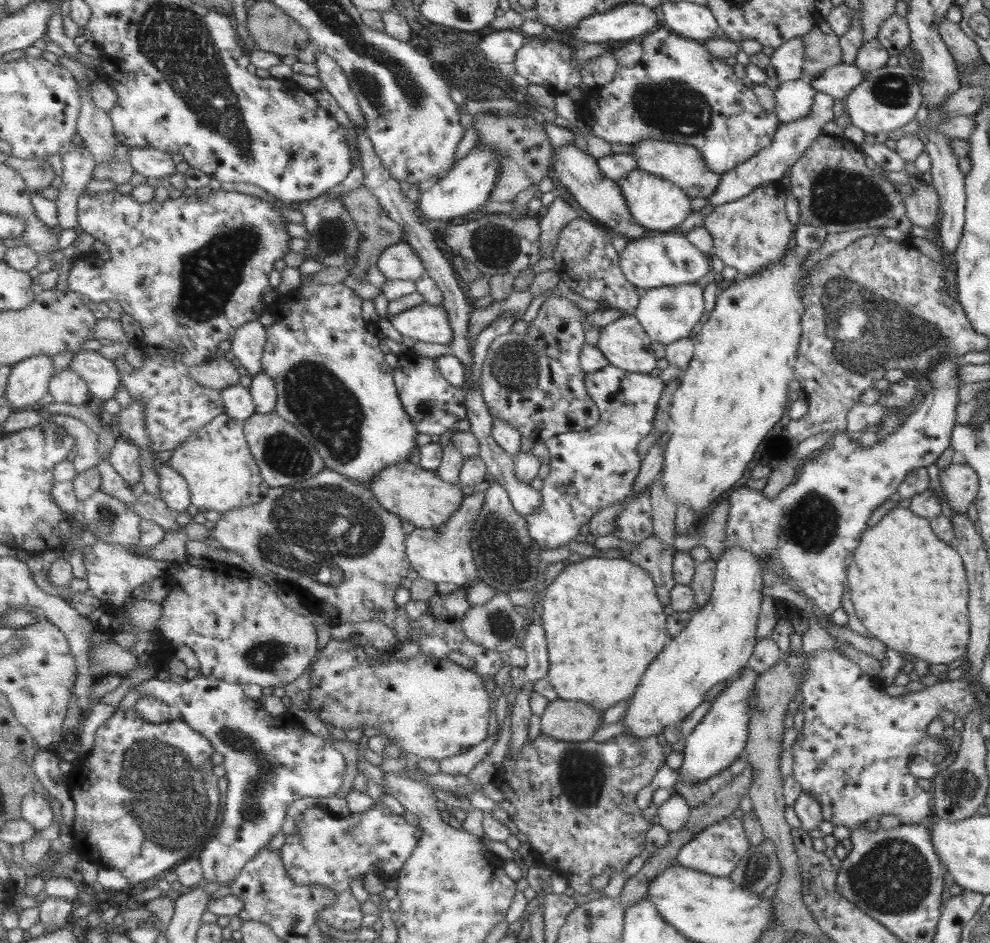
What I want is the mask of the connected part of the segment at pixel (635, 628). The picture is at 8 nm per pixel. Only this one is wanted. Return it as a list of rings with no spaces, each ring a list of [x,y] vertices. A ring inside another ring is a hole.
[[[596,556],[570,560],[558,580],[548,585],[543,599],[542,618],[552,654],[548,680],[558,686],[557,694],[564,700],[587,702],[603,712],[634,697],[650,665],[673,641],[668,633],[669,611],[648,569],[624,558]]]

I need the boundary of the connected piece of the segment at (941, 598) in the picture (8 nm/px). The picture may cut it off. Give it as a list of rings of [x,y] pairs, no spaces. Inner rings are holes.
[[[896,507],[890,510],[883,518],[872,528],[868,528],[860,540],[860,546],[856,548],[854,560],[848,564],[848,586],[850,586],[850,600],[856,611],[856,616],[861,620],[863,626],[872,637],[882,641],[889,649],[896,652],[905,652],[912,654],[920,660],[925,660],[929,664],[946,664],[961,658],[966,654],[968,641],[970,638],[970,622],[968,622],[968,610],[966,610],[966,600],[968,600],[968,580],[966,580],[963,560],[954,546],[945,544],[940,538],[933,534],[929,519],[922,518],[914,514],[909,508]]]

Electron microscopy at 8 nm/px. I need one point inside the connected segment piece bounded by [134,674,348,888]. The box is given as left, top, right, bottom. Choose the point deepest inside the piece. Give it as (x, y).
(271, 761)

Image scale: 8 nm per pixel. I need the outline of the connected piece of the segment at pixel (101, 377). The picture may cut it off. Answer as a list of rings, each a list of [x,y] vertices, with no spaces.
[[[100,350],[80,351],[68,368],[78,372],[88,382],[94,401],[117,399],[117,393],[123,383],[120,367]]]

